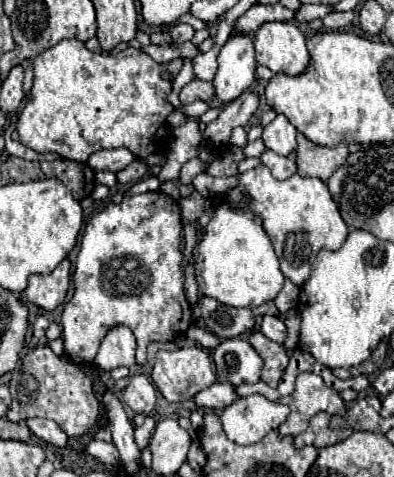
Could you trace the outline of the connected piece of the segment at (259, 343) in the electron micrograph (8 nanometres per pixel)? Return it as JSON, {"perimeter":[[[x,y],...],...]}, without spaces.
{"perimeter":[[[259,330],[249,334],[249,344],[253,346],[253,350],[261,356],[263,360],[263,370],[261,370],[261,380],[265,384],[269,384],[271,388],[277,388],[279,378],[283,376],[287,364],[289,364],[289,356],[285,352],[285,348],[269,338],[265,338]]]}

